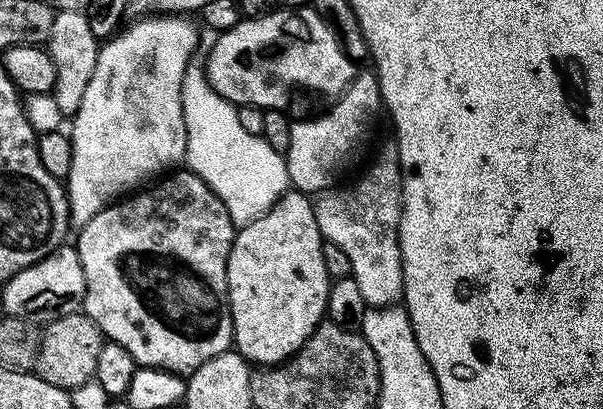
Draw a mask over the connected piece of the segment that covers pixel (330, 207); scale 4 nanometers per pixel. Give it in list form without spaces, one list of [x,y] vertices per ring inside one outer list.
[[[390,151],[383,152],[371,168],[367,168],[355,184],[344,188],[332,186],[314,197],[315,217],[326,243],[337,246],[349,258],[350,276],[361,289],[361,298],[372,308],[390,308],[398,305],[403,298],[403,271],[401,270],[401,246],[399,245],[399,219],[403,209],[403,172],[399,169],[399,157]]]

